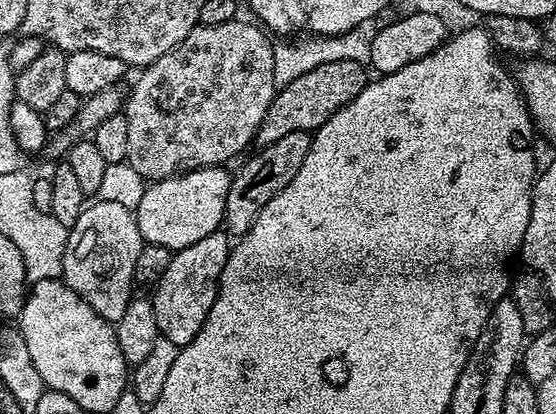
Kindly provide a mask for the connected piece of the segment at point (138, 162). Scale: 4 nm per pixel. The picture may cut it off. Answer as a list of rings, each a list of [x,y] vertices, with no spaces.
[[[235,20],[232,22],[225,22],[224,24],[212,24],[211,26],[204,26],[204,25],[197,25],[194,27],[194,30],[192,32],[188,32],[188,36],[184,36],[184,40],[180,40],[180,44],[176,44],[176,48],[172,48],[168,51],[167,54],[164,56],[160,56],[159,58],[154,61],[151,66],[145,67],[141,71],[142,74],[139,76],[138,79],[134,82],[134,87],[131,88],[130,94],[128,90],[128,97],[125,99],[124,102],[124,113],[126,116],[126,119],[128,120],[128,152],[126,153],[126,162],[130,164],[132,168],[136,170],[140,174],[142,178],[145,179],[147,183],[153,183],[153,182],[160,182],[163,181],[166,178],[170,178],[174,175],[179,175],[183,171],[190,171],[195,170],[198,167],[206,167],[206,166],[222,166],[223,164],[226,164],[229,160],[229,158],[234,158],[237,156],[238,153],[241,152],[242,149],[245,148],[246,145],[249,144],[249,142],[253,143],[255,141],[258,129],[260,128],[260,124],[264,120],[264,116],[268,112],[268,108],[272,104],[272,100],[274,99],[274,95],[276,93],[276,87],[274,84],[274,47],[275,43],[273,41],[269,42],[266,37],[268,37],[267,31],[263,29],[261,25],[255,24],[253,21],[250,22],[242,22],[243,20]]]

